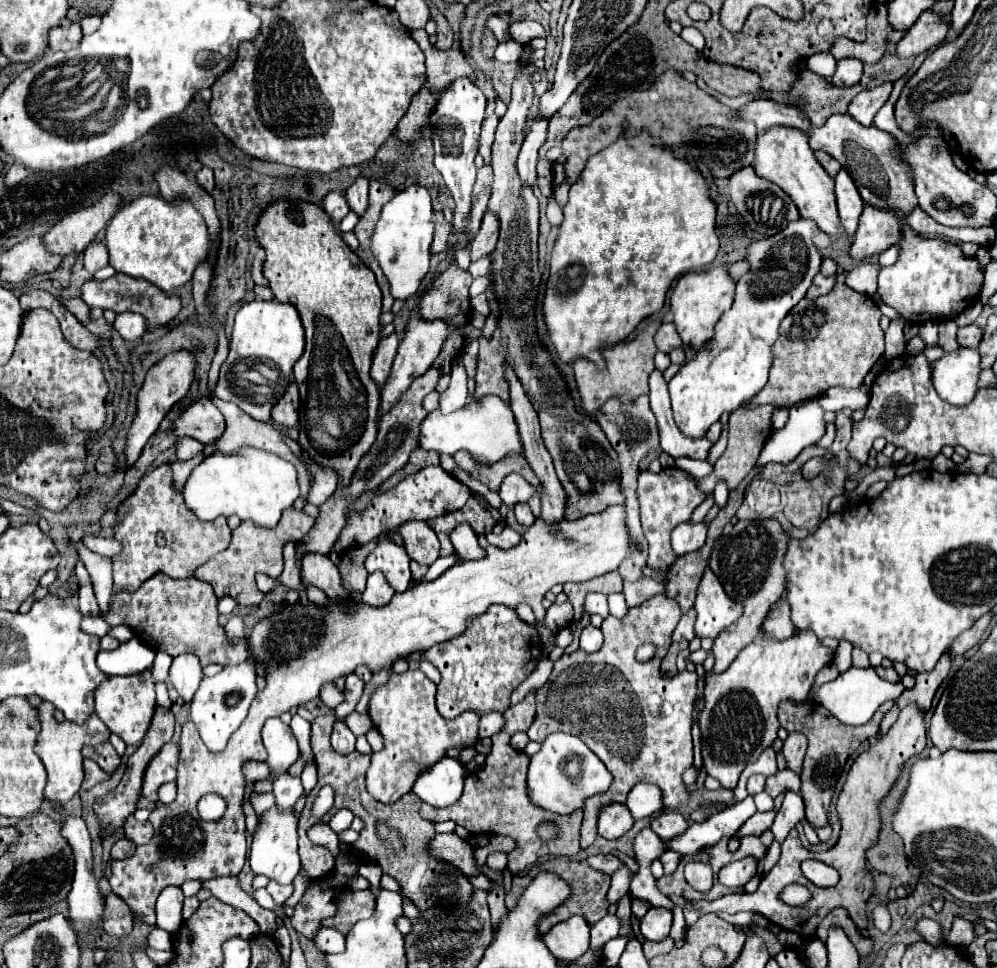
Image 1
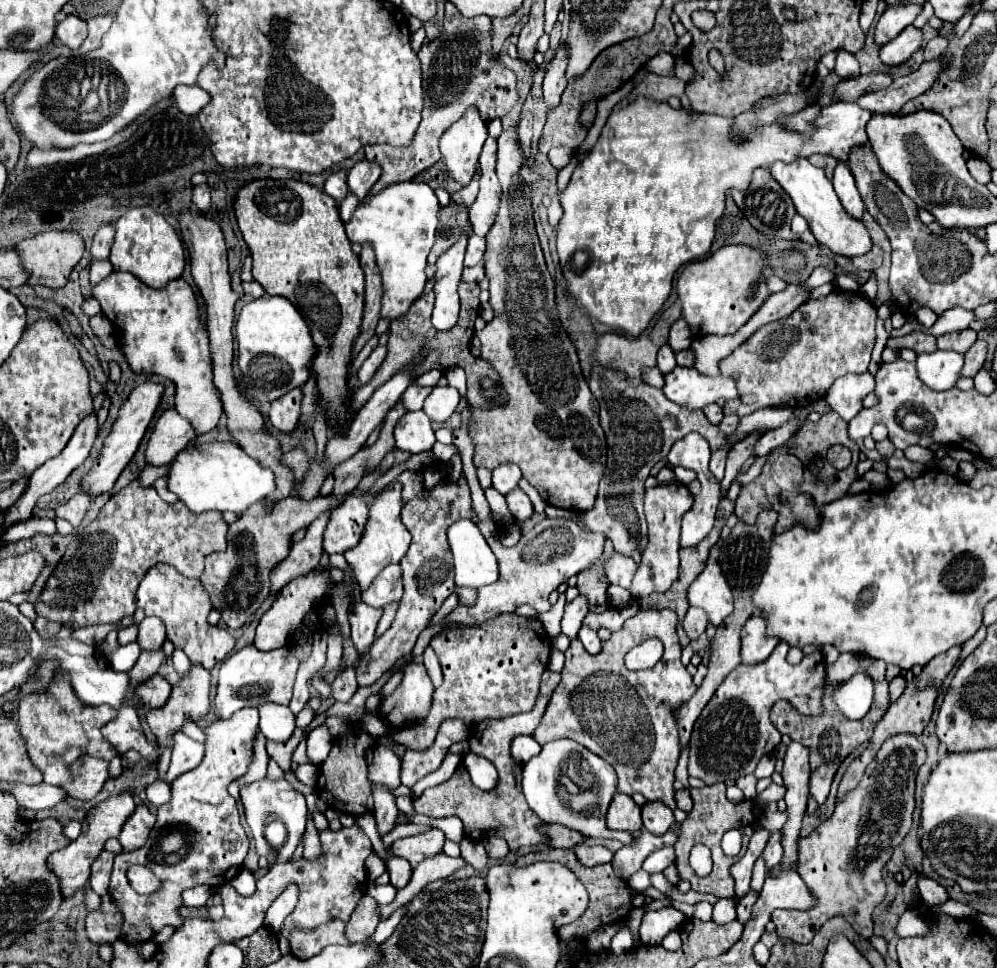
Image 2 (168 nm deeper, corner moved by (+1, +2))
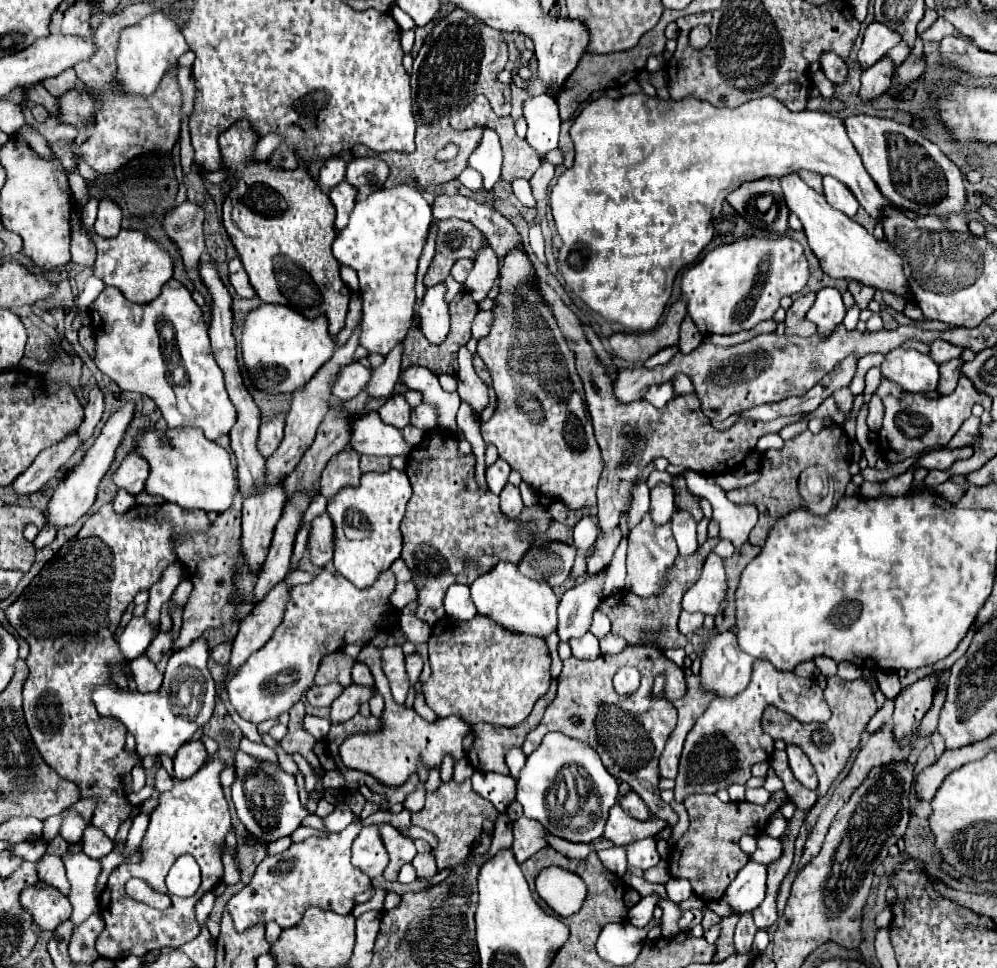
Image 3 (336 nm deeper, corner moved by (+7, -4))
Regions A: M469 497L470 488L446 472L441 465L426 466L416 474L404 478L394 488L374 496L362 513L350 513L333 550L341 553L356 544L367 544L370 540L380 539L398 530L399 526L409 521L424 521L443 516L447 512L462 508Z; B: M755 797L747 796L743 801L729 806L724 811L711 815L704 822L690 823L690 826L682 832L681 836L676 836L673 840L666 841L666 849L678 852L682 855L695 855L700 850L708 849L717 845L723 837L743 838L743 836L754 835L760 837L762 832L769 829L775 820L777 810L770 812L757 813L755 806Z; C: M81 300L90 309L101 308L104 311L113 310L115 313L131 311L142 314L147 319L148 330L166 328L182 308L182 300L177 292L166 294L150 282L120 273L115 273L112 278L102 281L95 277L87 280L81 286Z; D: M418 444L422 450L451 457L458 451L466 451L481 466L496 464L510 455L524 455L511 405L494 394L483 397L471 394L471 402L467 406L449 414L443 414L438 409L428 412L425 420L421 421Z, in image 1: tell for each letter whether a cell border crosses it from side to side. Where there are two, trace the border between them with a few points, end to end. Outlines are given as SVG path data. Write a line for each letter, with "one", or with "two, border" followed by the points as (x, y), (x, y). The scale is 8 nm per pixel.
A: one
B: two, border (756, 813), (753, 813), (736, 830), (734, 835)
C: one
D: one

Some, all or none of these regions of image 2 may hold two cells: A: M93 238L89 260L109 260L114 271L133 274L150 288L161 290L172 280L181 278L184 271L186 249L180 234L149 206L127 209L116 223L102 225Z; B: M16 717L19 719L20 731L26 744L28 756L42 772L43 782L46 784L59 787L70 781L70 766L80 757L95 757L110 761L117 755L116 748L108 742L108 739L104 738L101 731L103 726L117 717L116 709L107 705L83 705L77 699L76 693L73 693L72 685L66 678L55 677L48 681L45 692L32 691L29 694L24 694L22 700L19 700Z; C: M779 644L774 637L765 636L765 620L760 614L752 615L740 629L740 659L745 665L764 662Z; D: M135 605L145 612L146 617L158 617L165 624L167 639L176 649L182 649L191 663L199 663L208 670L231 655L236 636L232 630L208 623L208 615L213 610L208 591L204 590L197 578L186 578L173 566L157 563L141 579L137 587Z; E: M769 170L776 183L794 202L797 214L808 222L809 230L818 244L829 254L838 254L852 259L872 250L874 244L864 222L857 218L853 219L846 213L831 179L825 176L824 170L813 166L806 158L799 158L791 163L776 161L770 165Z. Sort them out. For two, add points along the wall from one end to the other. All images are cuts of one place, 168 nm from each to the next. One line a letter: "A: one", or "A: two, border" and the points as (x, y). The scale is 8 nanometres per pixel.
A: two, border (115, 223), (115, 233), (112, 238), (108, 259)
B: one
C: one
D: one
E: one

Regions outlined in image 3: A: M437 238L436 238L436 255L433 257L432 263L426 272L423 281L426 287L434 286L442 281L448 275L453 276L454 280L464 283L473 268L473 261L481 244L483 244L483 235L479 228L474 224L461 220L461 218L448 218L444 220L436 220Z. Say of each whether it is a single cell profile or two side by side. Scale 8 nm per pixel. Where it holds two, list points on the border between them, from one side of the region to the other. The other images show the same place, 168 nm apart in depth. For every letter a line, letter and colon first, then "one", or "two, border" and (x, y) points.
A: two, border (472, 261), (468, 257), (461, 257), (451, 266), (450, 274)

